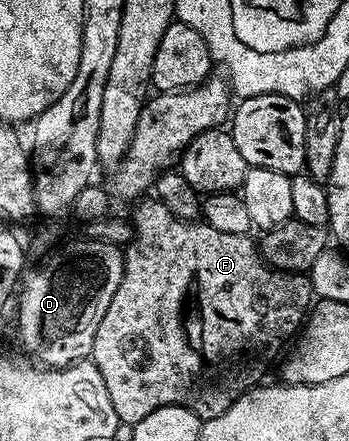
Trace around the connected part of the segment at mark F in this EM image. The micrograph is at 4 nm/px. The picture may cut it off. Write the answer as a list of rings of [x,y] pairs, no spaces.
[[[156,198],[149,199],[143,199],[137,205],[139,208],[135,210],[134,216],[132,215],[134,236],[124,248],[120,286],[116,286],[116,294],[112,294],[112,302],[108,302],[108,310],[104,310],[104,318],[100,318],[100,326],[96,329],[92,359],[100,370],[100,378],[104,378],[104,386],[108,386],[108,398],[112,398],[112,406],[123,425],[138,424],[144,418],[148,418],[152,410],[160,410],[160,406],[191,408],[205,422],[224,414],[224,410],[228,410],[232,402],[236,402],[244,393],[255,387],[261,381],[258,379],[269,370],[270,363],[277,358],[282,343],[303,327],[312,307],[310,281],[305,275],[280,272],[263,262],[259,245],[255,241],[253,244],[249,235],[223,234],[220,230],[212,230],[212,226],[208,226],[205,222],[182,220]]]

